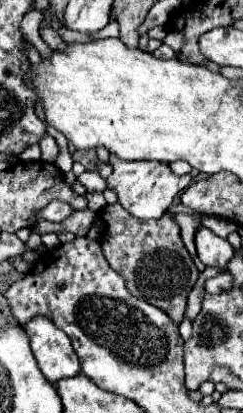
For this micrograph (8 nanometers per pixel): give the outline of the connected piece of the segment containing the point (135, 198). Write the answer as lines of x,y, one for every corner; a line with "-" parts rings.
111,155
113,173
107,177
107,187
113,189
119,197
119,203
137,219
159,219
173,199
191,183
191,175
173,175
169,165
157,161
121,161

